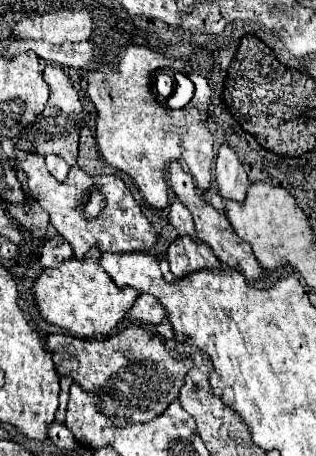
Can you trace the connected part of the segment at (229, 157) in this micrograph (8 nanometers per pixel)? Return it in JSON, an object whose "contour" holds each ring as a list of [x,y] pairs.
{"contour":[[[223,143],[215,161],[215,181],[219,195],[223,199],[231,201],[243,201],[245,189],[249,185],[247,173],[235,153],[235,149],[229,143]]]}

